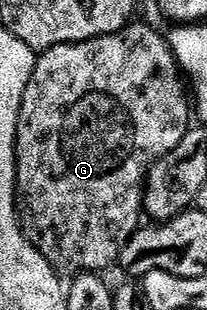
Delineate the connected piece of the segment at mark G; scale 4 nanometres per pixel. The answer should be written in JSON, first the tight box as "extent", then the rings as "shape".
{"extent":[17,23,191,275],"shape":[[[130,23],[118,33],[106,37],[87,39],[74,45],[60,45],[44,50],[37,58],[37,66],[33,68],[31,79],[27,83],[27,91],[21,100],[21,110],[17,120],[17,195],[23,206],[23,225],[33,246],[51,263],[51,267],[59,275],[76,275],[79,273],[104,274],[105,269],[116,266],[121,259],[123,247],[133,238],[143,221],[143,186],[149,166],[163,155],[167,155],[183,143],[189,134],[191,122],[191,97],[187,92],[183,74],[177,67],[177,60],[168,40],[157,29],[149,25]]]}

